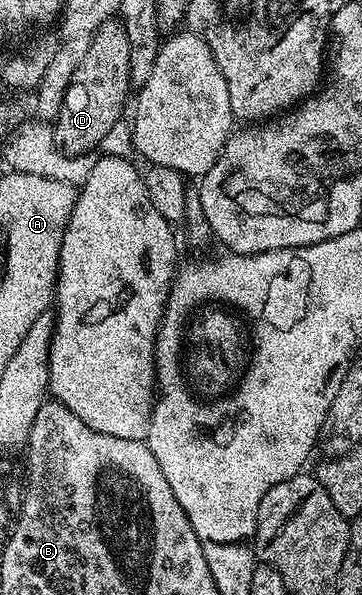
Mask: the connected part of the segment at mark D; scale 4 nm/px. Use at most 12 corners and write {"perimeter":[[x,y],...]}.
{"perimeter":[[102,23],[53,124],[65,155],[98,149],[131,91],[128,33]]}

